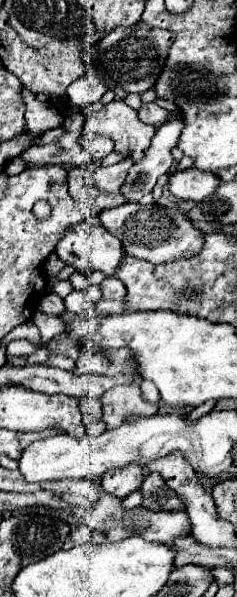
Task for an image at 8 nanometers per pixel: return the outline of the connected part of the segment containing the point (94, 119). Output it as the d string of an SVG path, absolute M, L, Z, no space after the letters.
M111 101L101 111L95 111L95 113L87 115L87 123L85 123L83 133L89 133L89 135L95 133L95 135L105 135L105 137L113 139L117 153L129 151L127 157L133 159L133 163L139 163L143 159L147 147L151 145L151 137L155 135L155 127L153 125L145 125L137 117L137 111L131 109L127 103L123 103L123 101Z

